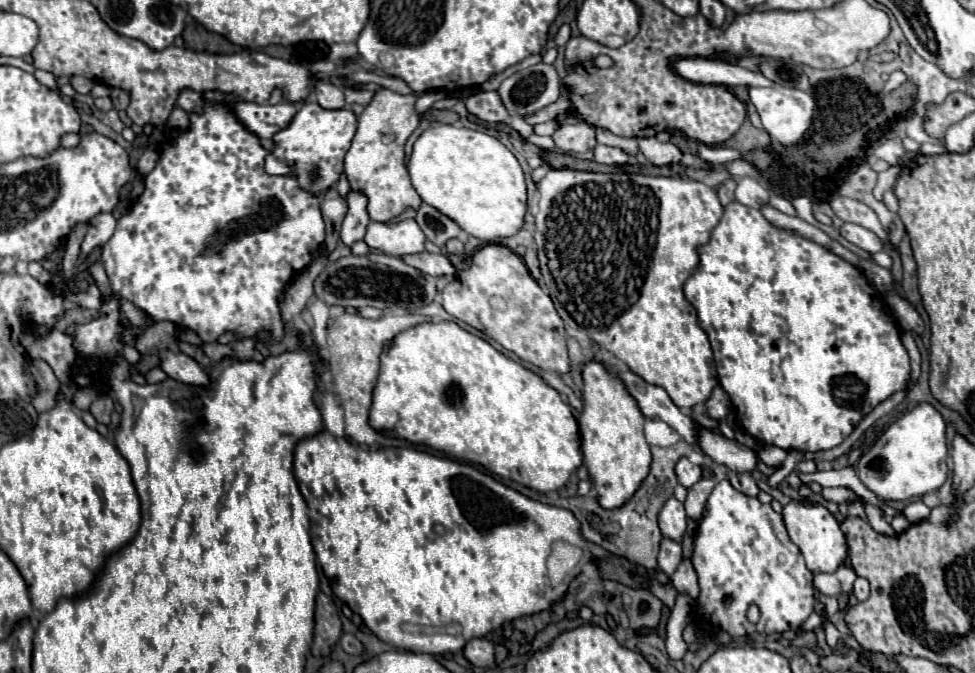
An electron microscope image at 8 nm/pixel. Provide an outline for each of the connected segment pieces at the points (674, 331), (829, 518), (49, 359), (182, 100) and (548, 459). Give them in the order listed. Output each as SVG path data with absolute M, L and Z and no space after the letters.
M549 170L537 188L541 196L535 216L535 244L543 282L553 302L561 304L579 332L615 354L645 382L665 388L675 406L689 410L705 402L719 382L709 340L697 324L695 308L683 296L683 282L699 262L697 246L709 240L723 214L717 192L685 176L593 174L577 170Z
M789 502L783 508L783 520L789 532L789 538L799 546L801 554L805 556L807 568L817 572L837 572L837 568L847 558L847 540L845 534L835 520L835 516L821 504L805 504L805 502Z
M53 330L47 338L37 340L31 332L23 332L21 338L21 344L32 360L45 360L49 366L53 366L57 379L67 382L67 374L75 362L75 350L67 334Z
M183 90L177 98L177 104L185 110L185 112L193 112L193 114L201 114L203 112L203 96L199 92L193 90Z
M425 322L425 324L417 324L405 332L399 332L391 346L381 354L381 372L379 372L379 378L377 378L377 384L373 388L373 404L371 404L371 414L369 414L369 424L381 432L381 434L387 434L387 436L393 436L393 438L403 438L407 442L413 442L413 444L425 444L425 446L431 446L433 450L441 450L445 452L447 456L453 456L453 458L459 458L459 460L469 460L469 462L475 462L475 464L481 464L485 466L489 472L495 472L497 476L501 478L507 478L507 480L515 480L531 490L537 490L537 492L553 492L553 490L559 490L563 488L571 474L583 464L583 452L581 452L581 438L579 438L579 426L577 426L577 412L571 404L563 402L561 394L551 388L545 380L541 380L535 372L527 370L525 366L521 366L519 362L511 360L509 356L497 352L487 340L463 330L459 324L455 322Z

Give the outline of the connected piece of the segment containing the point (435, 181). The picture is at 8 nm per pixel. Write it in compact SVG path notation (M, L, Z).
M449 124L427 128L413 144L409 176L425 204L437 208L467 234L483 242L515 236L523 226L527 210L523 170L517 158L489 134Z

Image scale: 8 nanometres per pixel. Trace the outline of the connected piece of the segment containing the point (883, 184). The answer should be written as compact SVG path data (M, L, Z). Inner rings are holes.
M891 166L891 168L887 168L885 172L879 172L877 186L873 188L873 196L875 196L877 200L883 200L883 192L887 192L887 190L891 190L891 188L895 186L899 172L901 172L899 166Z

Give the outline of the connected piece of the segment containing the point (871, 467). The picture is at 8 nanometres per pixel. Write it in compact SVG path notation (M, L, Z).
M919 404L893 422L857 464L861 482L881 500L907 500L935 492L947 478L945 420L931 404Z

